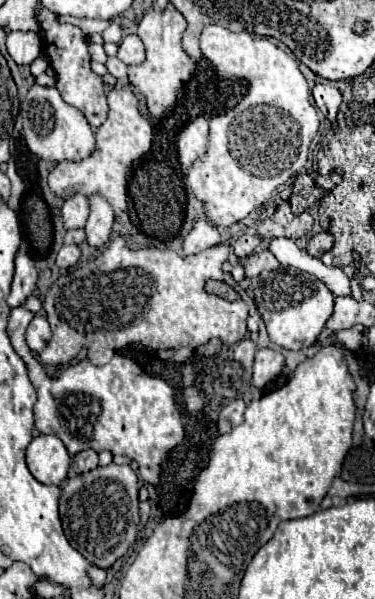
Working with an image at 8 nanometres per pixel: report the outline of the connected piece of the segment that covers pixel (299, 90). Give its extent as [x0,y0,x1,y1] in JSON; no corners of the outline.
[184,26,319,226]

